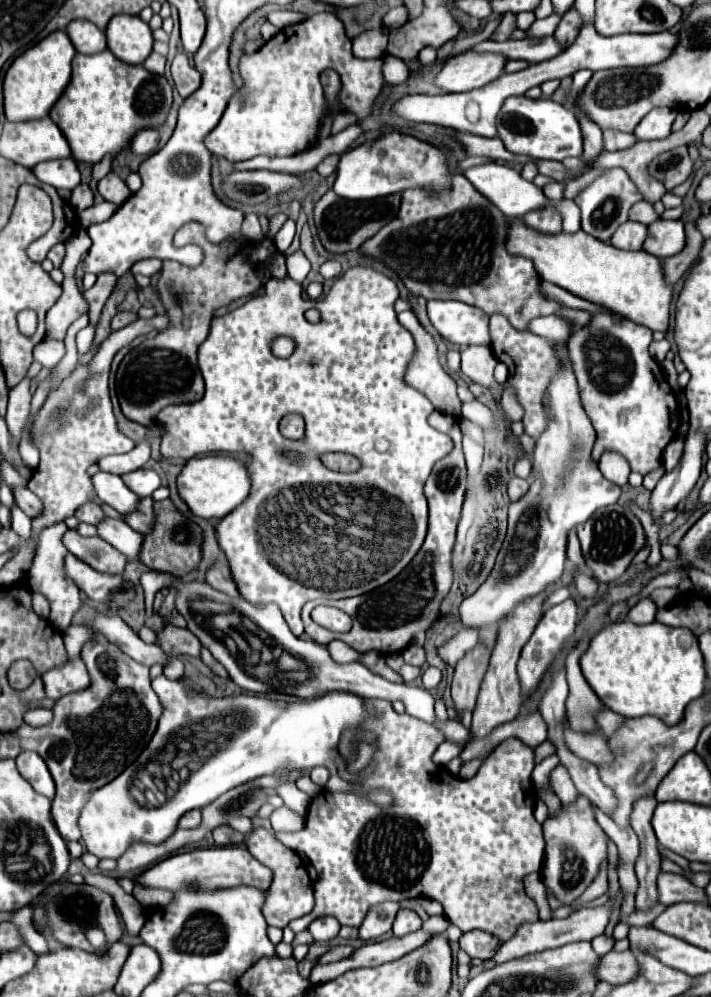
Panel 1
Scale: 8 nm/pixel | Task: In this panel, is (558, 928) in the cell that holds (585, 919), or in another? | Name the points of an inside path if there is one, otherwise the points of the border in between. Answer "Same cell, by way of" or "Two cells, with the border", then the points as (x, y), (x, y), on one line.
Same cell, by way of (572, 925)

